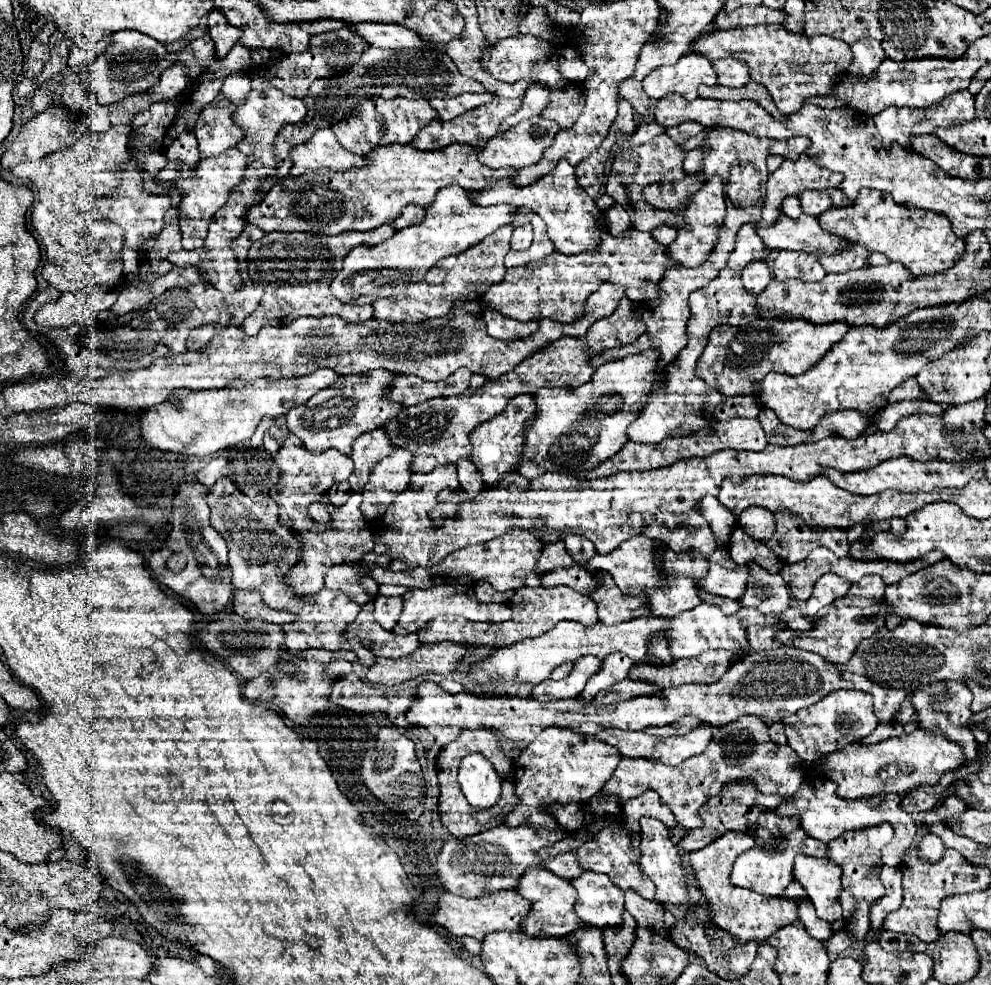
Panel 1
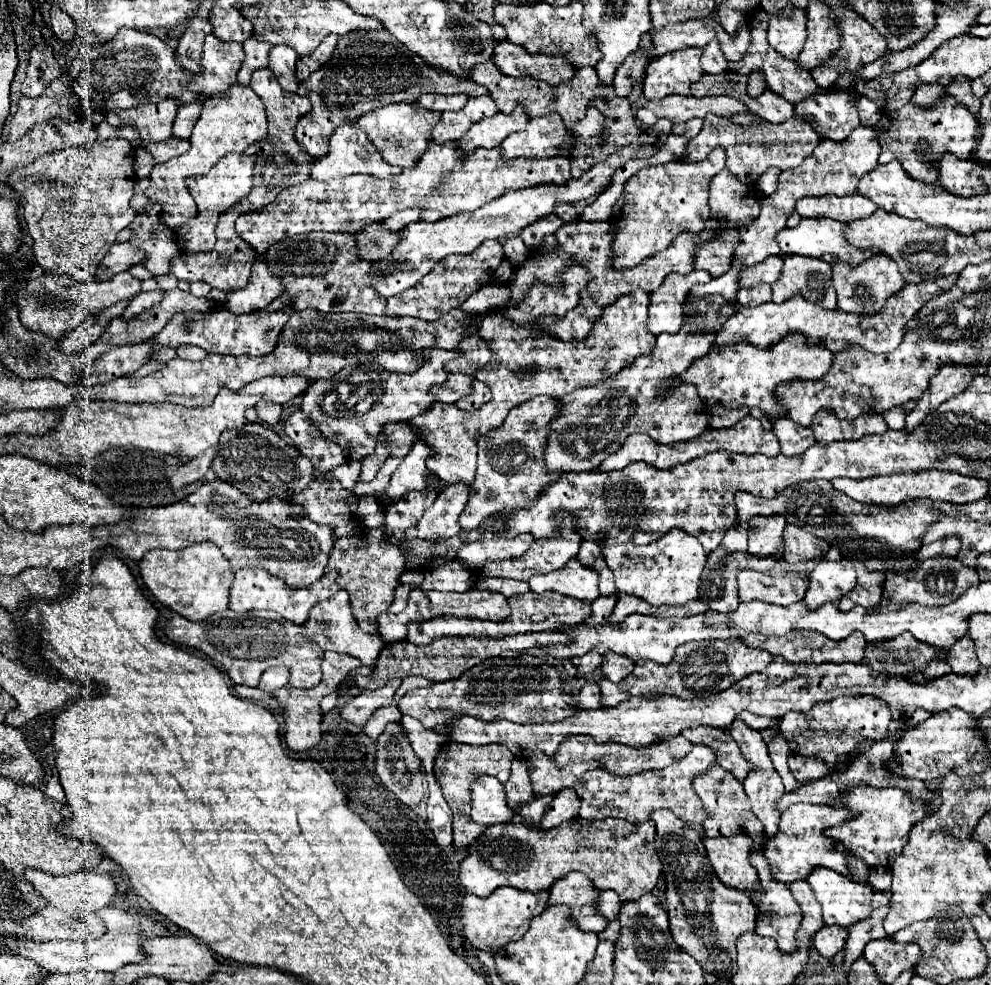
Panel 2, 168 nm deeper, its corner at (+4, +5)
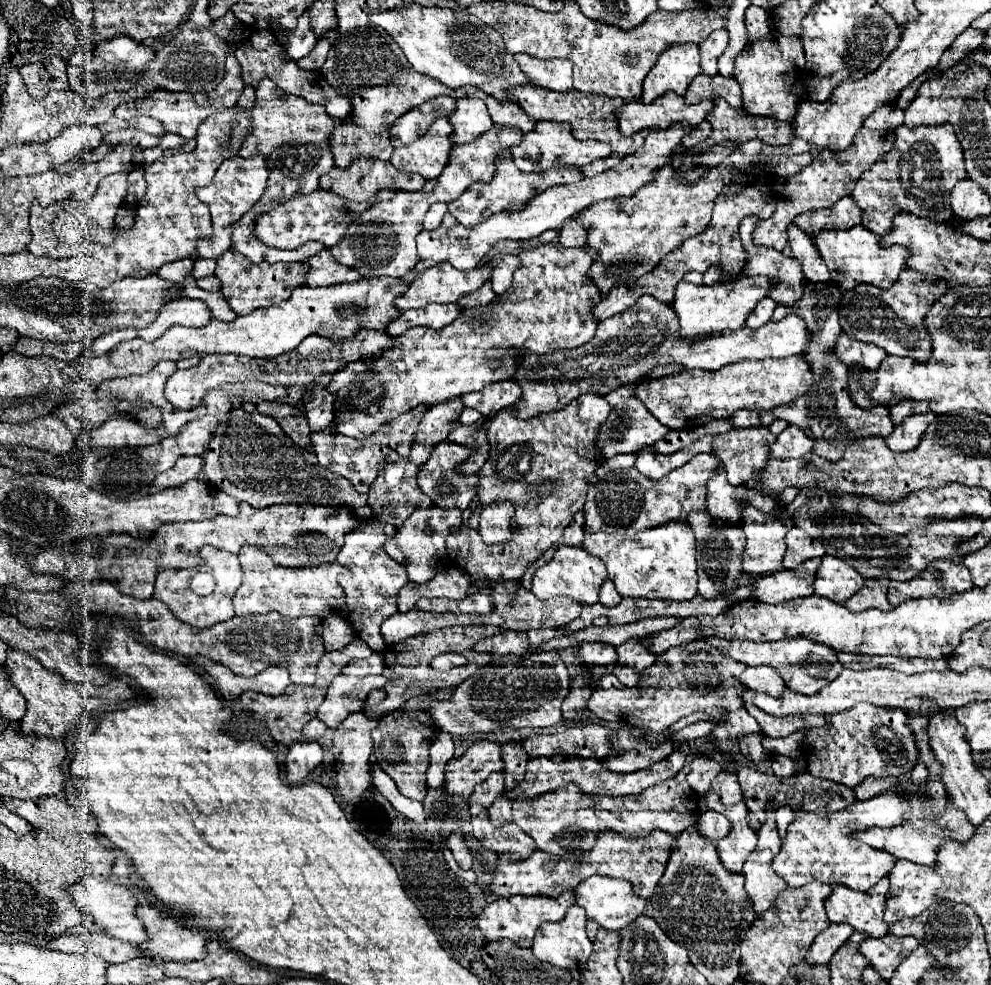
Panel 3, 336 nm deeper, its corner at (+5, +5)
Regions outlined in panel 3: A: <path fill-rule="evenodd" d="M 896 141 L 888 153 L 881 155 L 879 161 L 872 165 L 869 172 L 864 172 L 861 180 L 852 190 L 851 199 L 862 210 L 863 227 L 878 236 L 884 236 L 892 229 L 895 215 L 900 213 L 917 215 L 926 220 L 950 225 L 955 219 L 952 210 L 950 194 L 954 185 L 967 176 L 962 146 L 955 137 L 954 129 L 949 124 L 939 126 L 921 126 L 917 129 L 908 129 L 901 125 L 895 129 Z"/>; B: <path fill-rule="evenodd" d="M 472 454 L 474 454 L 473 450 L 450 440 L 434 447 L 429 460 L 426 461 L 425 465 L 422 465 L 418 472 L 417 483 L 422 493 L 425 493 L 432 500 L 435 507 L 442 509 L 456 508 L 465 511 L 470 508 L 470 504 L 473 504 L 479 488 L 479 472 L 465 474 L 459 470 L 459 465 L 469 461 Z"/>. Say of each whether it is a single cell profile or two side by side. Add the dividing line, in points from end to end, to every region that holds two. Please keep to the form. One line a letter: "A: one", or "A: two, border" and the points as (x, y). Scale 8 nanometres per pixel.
A: one
B: one

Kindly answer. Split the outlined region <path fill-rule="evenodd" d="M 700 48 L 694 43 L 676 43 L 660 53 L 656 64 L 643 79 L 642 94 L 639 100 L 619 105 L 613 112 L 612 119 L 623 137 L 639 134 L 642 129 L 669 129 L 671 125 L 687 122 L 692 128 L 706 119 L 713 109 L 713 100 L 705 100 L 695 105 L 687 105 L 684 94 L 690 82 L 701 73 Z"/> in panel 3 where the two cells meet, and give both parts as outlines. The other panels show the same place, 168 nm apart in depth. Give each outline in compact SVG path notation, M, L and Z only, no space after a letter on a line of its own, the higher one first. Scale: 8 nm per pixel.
M676 43L668 46L665 51L660 53L656 64L643 79L641 102L644 102L644 104L652 103L652 101L658 100L658 97L662 97L662 95L669 92L684 96L690 82L701 73L700 60L701 55L698 44Z
M669 92L658 97L652 103L644 104L641 100L633 100L619 105L613 112L612 119L616 120L616 127L623 137L639 134L642 129L669 129L671 125L679 122L687 122L692 128L706 119L710 110L713 109L713 100L705 100L695 105L687 105L683 96Z

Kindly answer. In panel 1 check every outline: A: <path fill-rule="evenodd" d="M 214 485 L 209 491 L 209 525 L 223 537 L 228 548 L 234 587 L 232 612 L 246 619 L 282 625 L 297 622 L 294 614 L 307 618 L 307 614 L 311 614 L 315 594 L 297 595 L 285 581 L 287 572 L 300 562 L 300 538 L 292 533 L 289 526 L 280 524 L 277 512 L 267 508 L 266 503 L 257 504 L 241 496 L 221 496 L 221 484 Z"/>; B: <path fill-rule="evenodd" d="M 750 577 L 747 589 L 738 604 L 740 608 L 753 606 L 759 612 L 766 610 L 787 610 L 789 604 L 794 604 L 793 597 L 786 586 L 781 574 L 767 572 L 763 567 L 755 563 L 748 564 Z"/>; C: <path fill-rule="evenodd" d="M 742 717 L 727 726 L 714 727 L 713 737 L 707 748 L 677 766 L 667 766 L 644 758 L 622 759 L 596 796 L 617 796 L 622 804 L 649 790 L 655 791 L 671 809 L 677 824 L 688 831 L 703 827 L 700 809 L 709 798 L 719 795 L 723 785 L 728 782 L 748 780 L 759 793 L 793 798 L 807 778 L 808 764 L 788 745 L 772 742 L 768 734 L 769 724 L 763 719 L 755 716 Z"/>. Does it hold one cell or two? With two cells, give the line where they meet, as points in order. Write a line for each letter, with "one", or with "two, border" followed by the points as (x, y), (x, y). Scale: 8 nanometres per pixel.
A: two, border (234, 589), (255, 588), (270, 607), (289, 611), (293, 614)
B: one
C: one

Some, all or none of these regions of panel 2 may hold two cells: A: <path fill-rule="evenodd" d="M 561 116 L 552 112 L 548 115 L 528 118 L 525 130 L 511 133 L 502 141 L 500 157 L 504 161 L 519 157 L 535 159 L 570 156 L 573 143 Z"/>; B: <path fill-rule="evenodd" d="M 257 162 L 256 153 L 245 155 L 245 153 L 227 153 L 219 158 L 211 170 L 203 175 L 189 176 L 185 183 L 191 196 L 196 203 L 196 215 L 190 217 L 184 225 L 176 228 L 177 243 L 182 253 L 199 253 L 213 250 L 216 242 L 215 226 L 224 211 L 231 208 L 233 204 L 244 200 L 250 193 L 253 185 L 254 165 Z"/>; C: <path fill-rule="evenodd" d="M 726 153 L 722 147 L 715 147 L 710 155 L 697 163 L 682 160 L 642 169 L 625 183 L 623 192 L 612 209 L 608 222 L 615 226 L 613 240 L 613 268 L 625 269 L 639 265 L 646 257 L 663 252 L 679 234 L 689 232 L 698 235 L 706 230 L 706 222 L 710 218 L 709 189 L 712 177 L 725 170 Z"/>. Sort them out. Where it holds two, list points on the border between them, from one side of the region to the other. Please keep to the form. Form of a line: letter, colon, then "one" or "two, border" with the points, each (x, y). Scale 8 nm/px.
A: one
B: one
C: one

